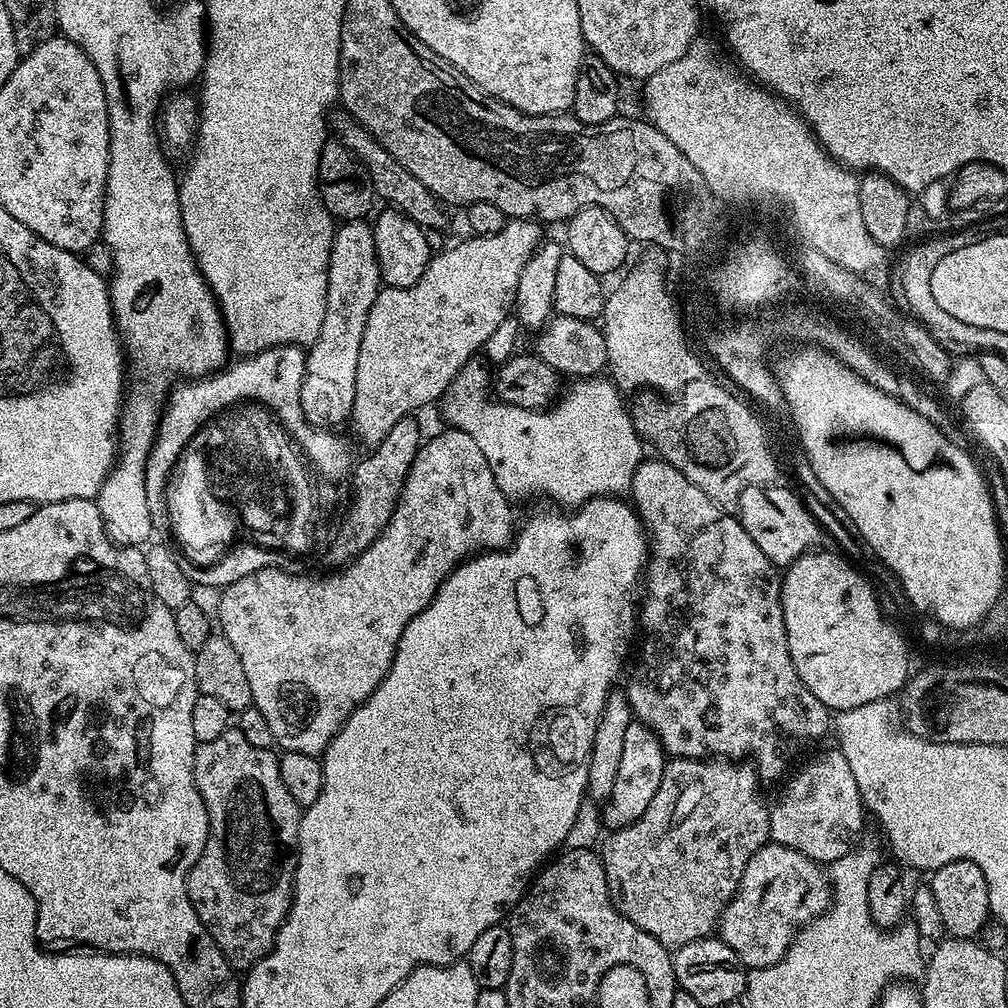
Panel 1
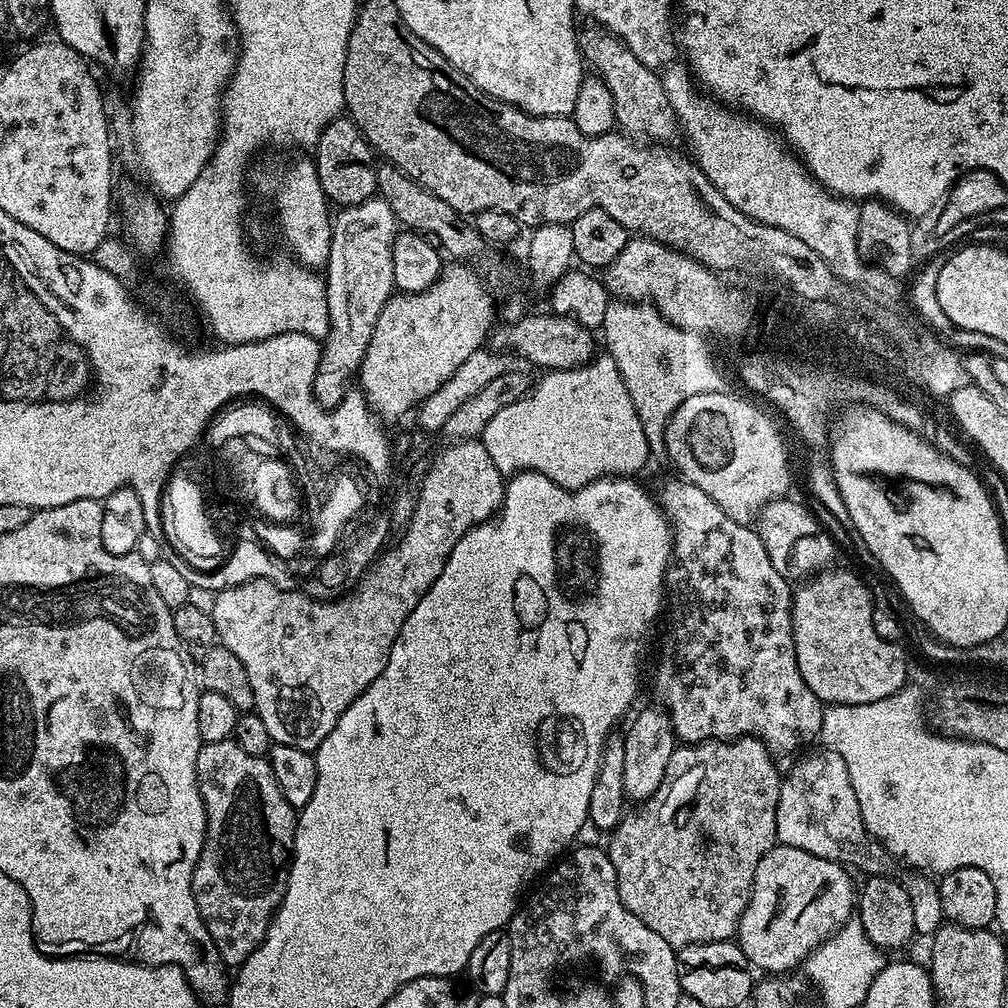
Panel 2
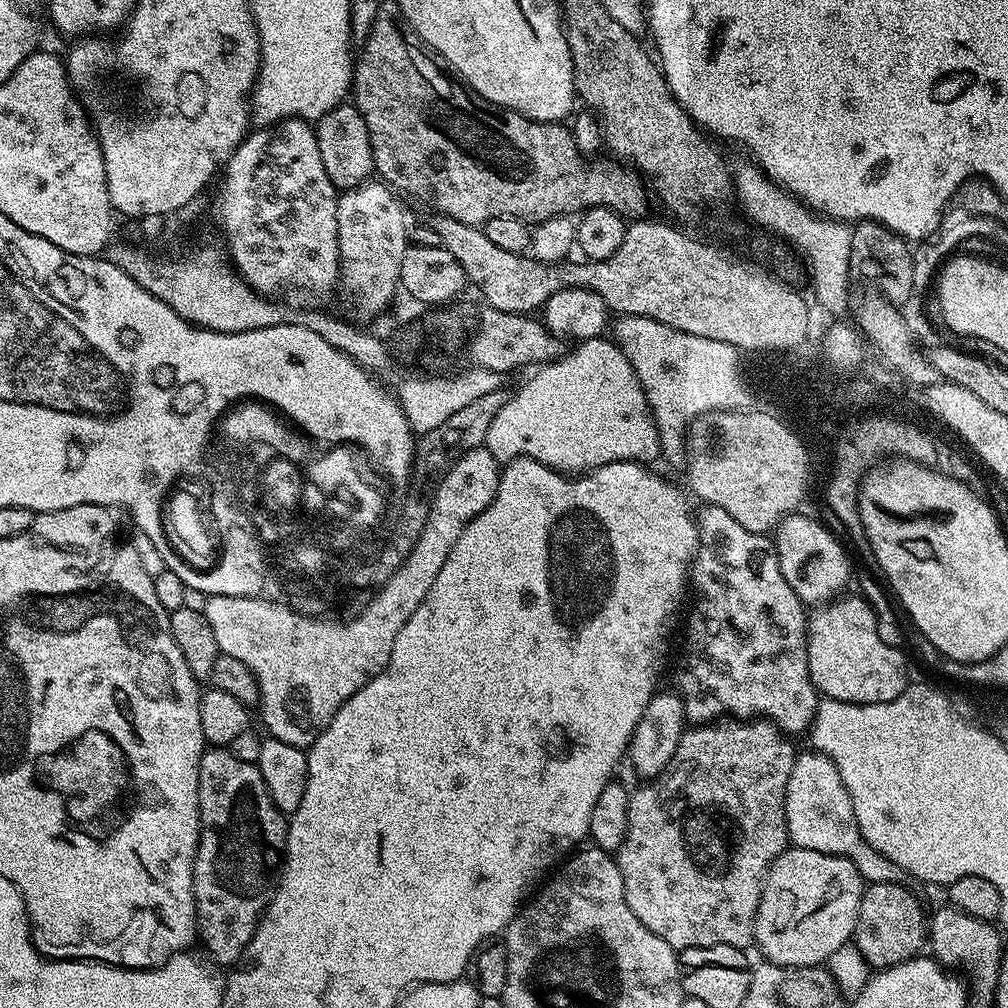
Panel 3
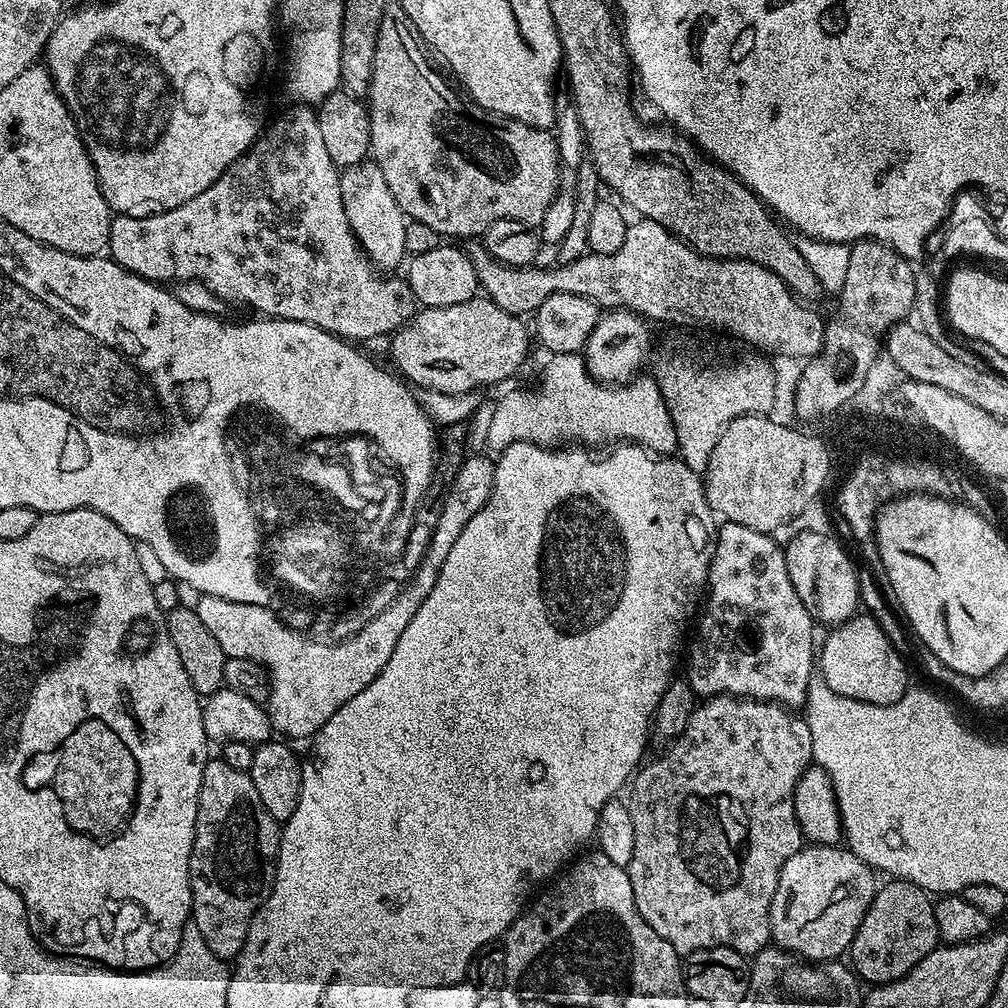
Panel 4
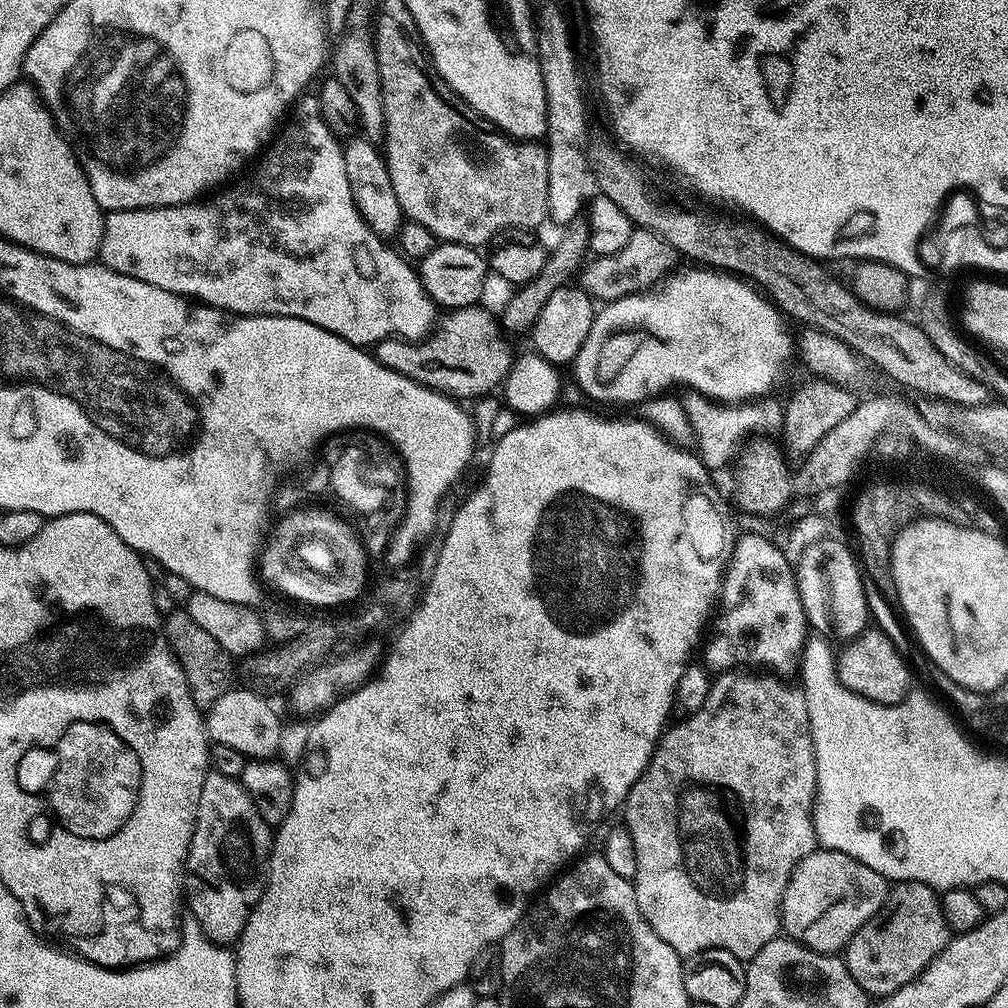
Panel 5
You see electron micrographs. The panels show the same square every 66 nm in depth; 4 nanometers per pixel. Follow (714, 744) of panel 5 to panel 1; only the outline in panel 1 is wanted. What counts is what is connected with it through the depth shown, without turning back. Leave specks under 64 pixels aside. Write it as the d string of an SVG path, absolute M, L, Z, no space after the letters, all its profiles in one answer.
M724 758L702 760L669 759L664 766L662 782L658 786L658 794L654 794L654 799L650 802L650 806L646 806L642 818L638 818L624 828L609 831L599 845L598 855L600 861L604 864L608 893L612 895L612 903L615 904L617 910L626 918L630 918L630 922L634 922L634 926L638 926L642 930L646 930L646 934L658 938L658 942L662 942L662 946L669 950L681 948L695 940L711 937L714 929L717 927L721 912L724 911L724 908L732 900L733 896L740 890L740 879L746 870L746 862L750 862L753 854L763 844L769 843L770 840L770 808L768 804L764 805L764 800L760 797L760 787L762 787L762 781L757 776L755 767L748 762L729 762Z

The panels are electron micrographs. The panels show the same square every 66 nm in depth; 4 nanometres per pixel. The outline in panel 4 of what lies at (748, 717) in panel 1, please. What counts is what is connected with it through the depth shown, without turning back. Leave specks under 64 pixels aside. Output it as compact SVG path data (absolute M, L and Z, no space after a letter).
M721 523L720 533L715 533L714 547L710 552L710 567L708 569L708 582L706 585L706 596L702 604L702 611L699 613L700 625L696 628L696 637L692 640L692 649L688 652L688 673L686 679L697 697L707 698L710 696L739 696L750 700L763 700L773 704L779 704L789 710L800 710L807 705L808 687L814 678L814 644L812 648L812 627L814 621L812 615L802 606L802 598L798 598L798 590L794 590L794 582L790 582L790 570L786 570L786 558L784 548L776 545L771 535L758 530L750 530L750 526L741 524Z

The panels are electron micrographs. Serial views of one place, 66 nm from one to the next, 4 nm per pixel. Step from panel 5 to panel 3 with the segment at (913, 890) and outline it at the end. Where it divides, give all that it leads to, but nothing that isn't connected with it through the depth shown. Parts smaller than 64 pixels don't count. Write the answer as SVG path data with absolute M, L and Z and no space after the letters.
M868 884L862 894L862 906L858 910L858 922L854 933L854 946L862 954L869 969L879 970L898 966L921 955L929 939L928 921L920 909L920 900L911 887L903 884Z

